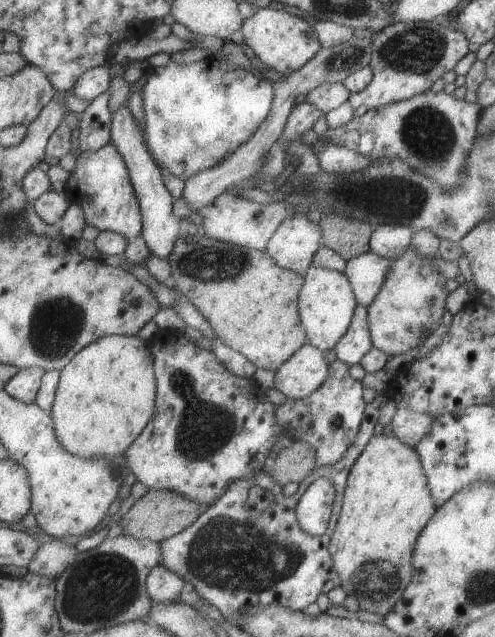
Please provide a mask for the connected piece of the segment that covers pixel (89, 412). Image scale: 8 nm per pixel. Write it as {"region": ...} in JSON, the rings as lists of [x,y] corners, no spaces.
{"region":[[[110,335],[88,345],[65,366],[52,416],[60,442],[82,458],[126,454],[155,416],[157,376],[149,342],[140,335]]]}

